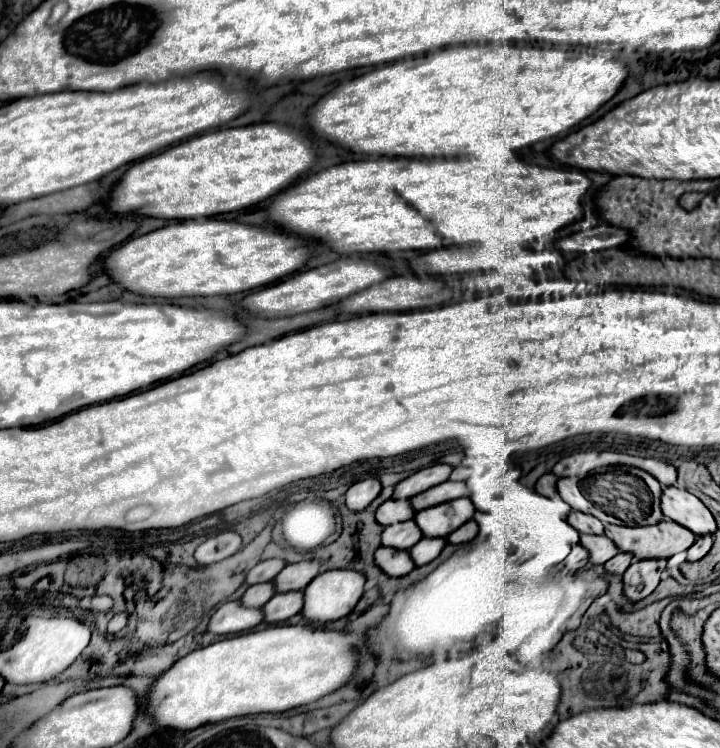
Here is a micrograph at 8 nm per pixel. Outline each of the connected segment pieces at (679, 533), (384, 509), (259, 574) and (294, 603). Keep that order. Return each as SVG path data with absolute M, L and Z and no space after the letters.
M662 520L654 526L614 526L608 524L604 534L614 540L622 552L632 552L636 560L646 558L670 558L688 550L696 542L696 534L678 526L678 522Z
M386 500L378 510L376 510L376 520L382 526L390 526L396 522L406 522L414 518L414 508L410 506L410 500Z
M272 558L272 560L264 560L260 564L256 564L248 576L246 576L246 584L260 584L260 582L272 582L280 570L286 566L286 560L282 558Z
M300 590L276 594L270 602L266 602L262 606L264 620L270 624L284 622L284 620L292 618L294 614L298 614L302 610L302 606L304 606L304 592L300 592Z

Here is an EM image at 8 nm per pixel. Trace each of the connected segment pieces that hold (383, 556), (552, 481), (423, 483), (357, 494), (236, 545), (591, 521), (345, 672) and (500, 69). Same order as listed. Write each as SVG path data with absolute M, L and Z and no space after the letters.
M382 546L376 550L374 558L376 558L376 564L388 576L406 576L416 568L414 560L410 558L410 554L406 550L394 550L394 548Z
M546 472L544 476L540 476L540 480L536 482L536 492L538 494L544 494L548 498L556 498L558 496L558 490L556 490L556 476L552 472Z
M434 464L434 466L422 468L416 474L412 474L410 478L402 480L396 486L396 492L392 498L412 498L412 496L416 496L416 494L420 494L432 486L438 486L450 478L452 470L454 468L450 464Z
M366 478L362 482L356 482L346 492L346 506L350 510L360 512L380 494L380 490L382 490L382 484L378 478Z
M226 530L216 536L210 536L206 542L202 542L196 548L194 558L198 560L200 566L206 566L206 564L220 562L220 560L236 554L240 548L242 548L242 536L238 532Z
M572 510L572 512L570 512L568 522L570 522L580 534L602 534L602 530L604 530L604 524L602 524L598 518L594 518L594 516L590 516L590 514L582 514L582 512L578 512L578 510Z
M308 624L268 626L194 650L162 672L150 694L152 718L160 726L194 730L236 716L294 710L346 686L358 666L360 654L350 632L320 630Z
M464 44L464 46L450 46L450 48L440 48L434 52L428 52L426 56L416 56L416 58L406 58L402 62L392 62L386 64L384 68L376 68L360 78L354 78L350 82L340 84L336 90L326 94L312 110L310 110L310 126L318 134L322 134L326 140L336 142L338 146L344 146L354 152L362 154L386 154L386 156L426 156L426 158L460 158L460 156L470 156L472 144L498 136L498 142L506 144L508 148L524 148L532 146L536 142L556 138L560 134L568 134L572 128L580 126L586 118L596 114L604 104L608 104L624 86L626 78L630 74L630 68L622 64L620 60L614 58L604 58L600 54L588 54L580 52L566 52L560 48L538 48L538 46L508 46L508 44Z

